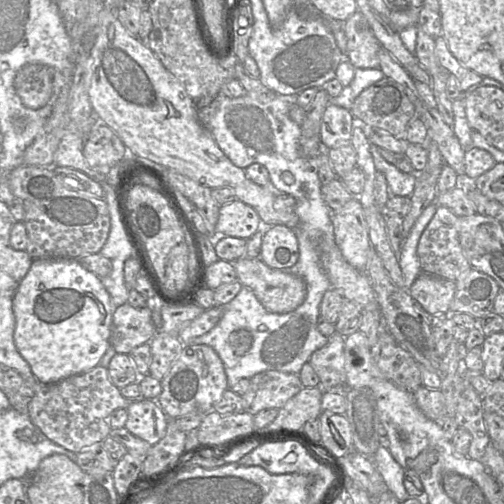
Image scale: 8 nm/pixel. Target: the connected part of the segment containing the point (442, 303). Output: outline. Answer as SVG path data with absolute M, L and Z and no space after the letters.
M420 273L408 292L430 314L450 313L455 294L455 281Z

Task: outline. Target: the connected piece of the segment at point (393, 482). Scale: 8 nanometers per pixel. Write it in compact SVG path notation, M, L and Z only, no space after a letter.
M380 446L371 458L376 469L381 474L388 491L390 491L400 503L410 498L403 484L405 470L393 458L390 451Z

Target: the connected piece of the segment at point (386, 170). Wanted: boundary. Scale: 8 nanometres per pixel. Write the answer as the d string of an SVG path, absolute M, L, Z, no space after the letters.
M375 145L370 146L370 151L371 155L373 157L373 162L374 166L376 168L376 171L381 172L384 174L387 185L388 185L388 190L390 192L390 195L393 196L403 196L403 197L410 197L411 194L413 193L415 183L416 183L416 173L403 173L399 169L397 169L393 164L390 164L387 162L383 156L380 154L380 149Z

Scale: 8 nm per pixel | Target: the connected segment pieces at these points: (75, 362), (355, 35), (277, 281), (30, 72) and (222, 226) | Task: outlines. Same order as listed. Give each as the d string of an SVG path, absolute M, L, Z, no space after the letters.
M34 259L13 297L14 343L41 385L57 383L98 366L111 347L110 336L115 307L101 279L85 269L77 259Z
M359 11L344 22L344 31L347 38L346 59L355 68L379 68L382 46Z
M242 257L233 266L237 280L253 291L268 312L285 314L305 300L306 283L301 277L270 268L260 258Z
M26 64L16 74L14 87L24 106L40 109L52 99L54 70L43 64Z
M240 201L224 204L220 207L216 232L229 237L248 239L258 229L264 227L256 210Z

